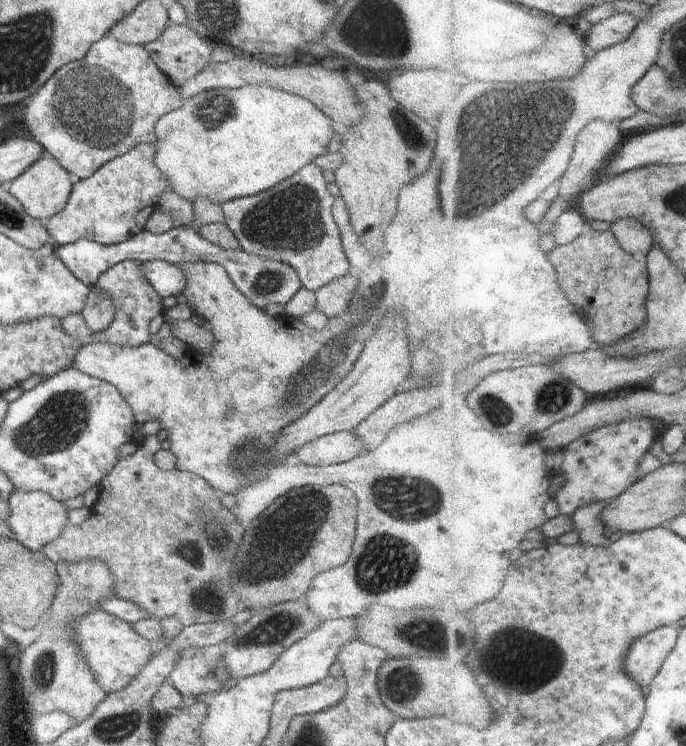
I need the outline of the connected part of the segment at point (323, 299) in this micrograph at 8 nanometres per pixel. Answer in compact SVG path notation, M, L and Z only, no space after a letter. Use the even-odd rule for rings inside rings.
M350 272L345 277L329 282L316 293L316 310L320 310L329 319L342 317L355 298L359 278Z

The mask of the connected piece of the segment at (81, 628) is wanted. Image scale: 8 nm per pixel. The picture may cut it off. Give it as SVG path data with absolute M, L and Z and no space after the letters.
M95 611L94 614L78 618L74 630L78 630L80 646L86 652L86 660L104 694L112 694L126 688L134 680L134 676L151 660L151 643L138 636L132 625L110 616L108 612Z

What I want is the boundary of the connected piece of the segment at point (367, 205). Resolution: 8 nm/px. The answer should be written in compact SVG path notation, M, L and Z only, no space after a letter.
M366 80L353 89L364 107L365 117L356 126L348 127L348 132L338 136L344 140L344 146L338 148L344 156L344 164L333 170L334 181L340 189L341 199L348 204L358 240L370 254L379 256L384 252L382 236L396 214L400 188L422 176L431 165L436 130L431 123L390 98L387 87L376 80Z

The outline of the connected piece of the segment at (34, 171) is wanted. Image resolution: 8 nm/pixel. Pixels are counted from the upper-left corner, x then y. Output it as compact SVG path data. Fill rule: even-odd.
M46 151L40 160L31 164L20 176L11 180L6 189L19 200L32 218L44 223L50 217L64 210L72 192L72 185L70 173L64 170L60 163Z

